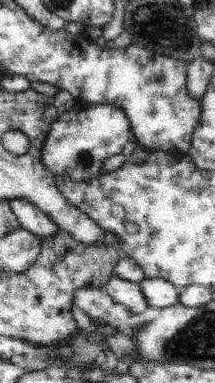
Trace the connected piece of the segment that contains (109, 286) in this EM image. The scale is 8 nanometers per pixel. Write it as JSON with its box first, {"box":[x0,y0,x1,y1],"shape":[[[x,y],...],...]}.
{"box":[104,275,148,315],"shape":[[[113,275],[104,285],[104,288],[115,303],[123,305],[133,315],[140,315],[148,307],[139,282]]]}

